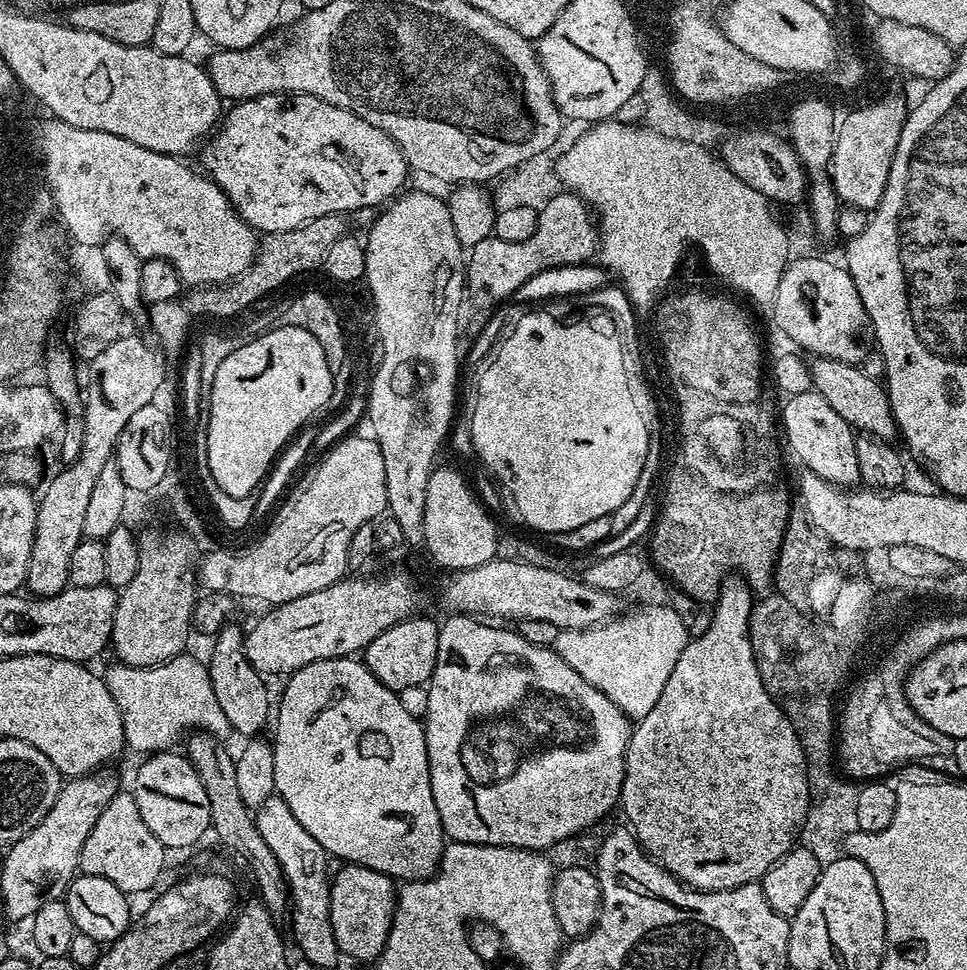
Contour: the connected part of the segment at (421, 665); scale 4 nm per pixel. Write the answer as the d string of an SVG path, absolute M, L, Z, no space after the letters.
M417 614L407 620L390 626L374 642L370 642L362 653L364 665L382 682L382 686L393 692L403 693L403 688L416 688L427 685L434 674L434 666L438 658L438 634L440 624L427 620L423 614Z

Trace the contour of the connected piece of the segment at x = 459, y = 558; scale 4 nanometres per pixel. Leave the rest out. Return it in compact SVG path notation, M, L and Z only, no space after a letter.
M433 467L426 486L423 547L428 548L433 562L440 568L448 568L449 573L470 570L495 560L498 535L495 522L476 501L463 474L452 468L440 467Z

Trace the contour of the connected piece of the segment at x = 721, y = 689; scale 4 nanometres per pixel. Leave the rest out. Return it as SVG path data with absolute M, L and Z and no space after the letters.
M735 578L725 583L711 609L709 629L701 637L689 639L682 650L674 670L670 670L670 678L666 678L666 686L654 702L654 710L650 714L639 717L640 724L631 729L624 755L624 777L620 791L619 807L624 808L627 827L635 836L640 847L671 876L675 876L681 884L695 888L698 892L725 892L743 884L755 884L780 861L792 848L797 847L800 831L804 829L806 814L809 810L808 779L806 778L806 758L802 754L802 746L798 742L798 734L794 734L794 726L782 714L782 710L770 698L766 686L762 682L762 674L756 665L755 652L749 636L749 620L754 605L754 595L743 579Z

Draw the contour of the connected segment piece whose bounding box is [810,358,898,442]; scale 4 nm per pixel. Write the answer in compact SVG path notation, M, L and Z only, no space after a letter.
M830 358L813 359L810 367L814 391L826 398L830 410L834 410L838 418L845 420L857 433L871 434L887 442L897 439L898 429L896 419L892 417L888 389L880 380L870 378L859 364L840 363Z

